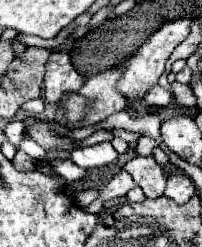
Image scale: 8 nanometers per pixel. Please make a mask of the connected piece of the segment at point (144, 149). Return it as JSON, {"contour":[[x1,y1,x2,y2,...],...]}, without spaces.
{"contour":[[141,137,137,141,137,146,135,148,135,155,140,155,140,156,148,156,152,153,153,149,157,146,159,146,159,143,149,137]]}

